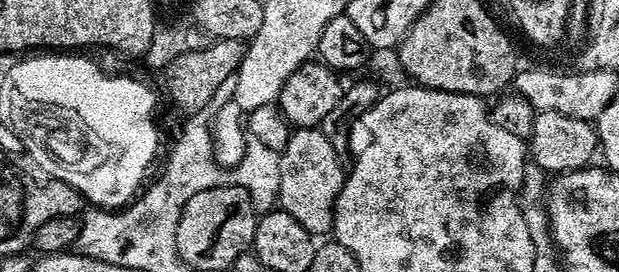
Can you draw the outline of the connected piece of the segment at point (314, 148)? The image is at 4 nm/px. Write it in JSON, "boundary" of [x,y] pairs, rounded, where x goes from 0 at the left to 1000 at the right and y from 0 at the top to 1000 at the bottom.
{"boundary":[[[515,467],[478,471],[452,559],[451,761],[507,875],[528,871],[536,849],[536,779],[559,643],[557,607],[549,607],[549,574]]]}

